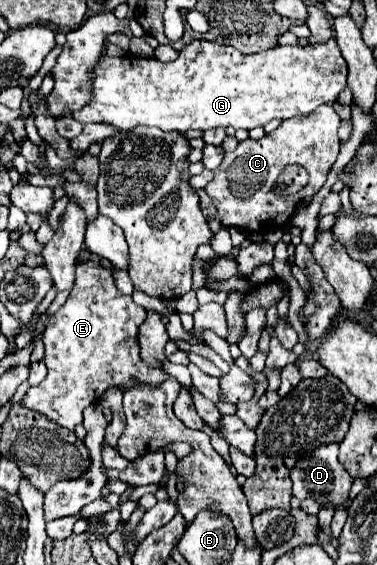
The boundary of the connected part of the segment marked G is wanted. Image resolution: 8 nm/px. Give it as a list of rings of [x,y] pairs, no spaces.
[[[335,38],[325,44],[307,46],[277,46],[257,54],[241,54],[239,50],[207,40],[195,40],[179,52],[175,62],[163,64],[157,58],[141,56],[101,56],[99,64],[93,68],[93,88],[91,100],[79,112],[71,116],[81,124],[101,122],[117,128],[117,132],[135,130],[137,126],[155,126],[163,132],[187,132],[191,128],[243,128],[251,130],[265,126],[269,120],[287,120],[295,116],[311,114],[315,108],[327,102],[335,102],[337,94],[347,86],[347,64],[339,52]]]

